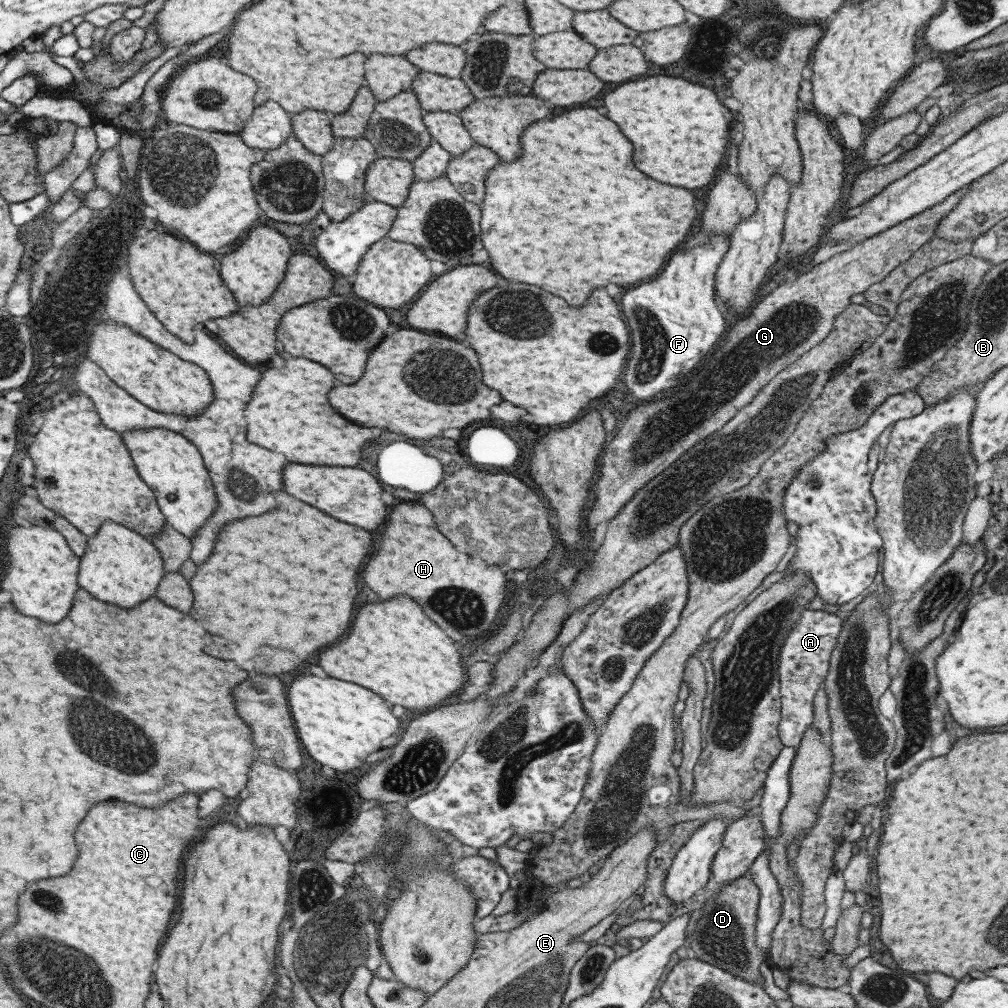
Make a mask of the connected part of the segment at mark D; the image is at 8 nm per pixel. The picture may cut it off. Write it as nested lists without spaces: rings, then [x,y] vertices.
[[[749,870],[739,879],[712,894],[700,907],[700,920],[694,924],[694,930],[688,930],[690,948],[698,959],[715,964],[718,968],[741,976],[744,980],[759,983],[759,968],[762,962],[769,960],[755,943],[755,922],[759,905],[760,889],[749,877]]]

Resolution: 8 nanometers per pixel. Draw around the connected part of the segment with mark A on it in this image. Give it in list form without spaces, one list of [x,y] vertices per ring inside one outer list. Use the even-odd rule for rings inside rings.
[[[805,610],[781,644],[778,659],[781,719],[779,739],[784,747],[798,747],[805,730],[813,724],[813,706],[820,699],[833,648],[843,627],[843,619],[824,610]]]

